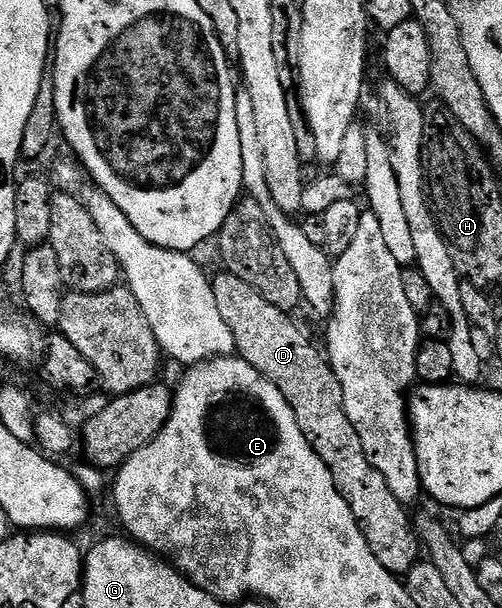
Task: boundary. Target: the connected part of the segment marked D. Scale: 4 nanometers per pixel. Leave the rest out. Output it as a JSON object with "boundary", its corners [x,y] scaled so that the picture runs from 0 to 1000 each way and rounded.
{"boundary":[[[450,444],[438,446],[436,456],[420,461],[424,470],[424,490],[432,490],[432,505],[440,510],[440,523],[448,523],[448,536],[456,536],[456,544],[464,548],[468,579],[478,592],[496,595],[504,609],[512,609],[560,648],[568,648],[568,661],[584,674],[584,688],[592,688],[592,701],[600,701],[600,714],[608,714],[608,727],[624,734],[624,740],[655,766],[655,780],[663,780],[663,793],[679,813],[679,819],[703,839],[703,852],[727,878],[727,891],[735,891],[735,905],[775,938],[791,949],[801,949],[825,928],[837,926],[839,896],[827,873],[821,850],[811,850],[813,837],[791,819],[783,819],[783,806],[743,773],[735,753],[727,753],[727,738],[719,735],[719,720],[711,720],[711,707],[703,707],[703,694],[695,694],[695,681],[687,681],[687,661],[679,648],[679,628],[671,628],[671,615],[663,615],[657,599],[651,597],[649,584],[641,577],[620,569],[620,559],[580,528],[582,521],[570,513],[552,510],[552,503],[528,497],[496,464],[480,464],[464,449]]]}

